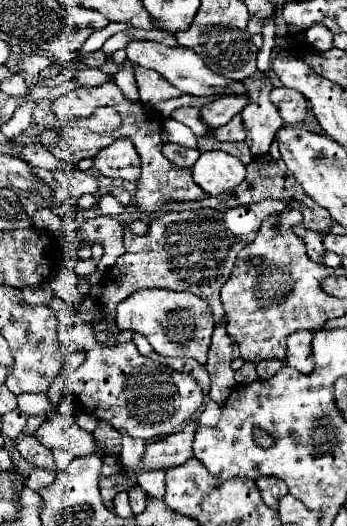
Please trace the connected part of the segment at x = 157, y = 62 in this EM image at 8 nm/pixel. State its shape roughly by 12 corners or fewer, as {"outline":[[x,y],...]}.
{"outline":[[130,42],[128,60],[188,96],[250,94],[180,46]]}

